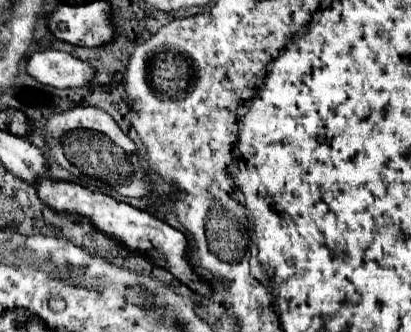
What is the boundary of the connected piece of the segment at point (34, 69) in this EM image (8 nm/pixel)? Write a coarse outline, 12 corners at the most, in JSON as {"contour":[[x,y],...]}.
{"contour":[[39,51],[27,73],[51,87],[85,87],[95,69],[69,53]]}

